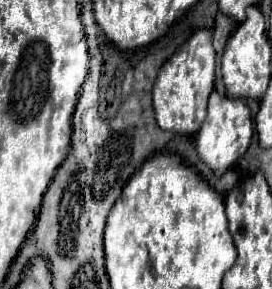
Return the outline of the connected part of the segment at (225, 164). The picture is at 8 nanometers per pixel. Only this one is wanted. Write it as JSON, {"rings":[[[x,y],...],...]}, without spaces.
{"rings":[[[211,92],[207,118],[195,136],[195,150],[201,158],[201,162],[205,162],[217,178],[223,176],[247,152],[247,148],[251,144],[251,136],[253,136],[251,114],[249,114],[249,108],[245,106],[245,102],[221,98],[217,92]]]}

